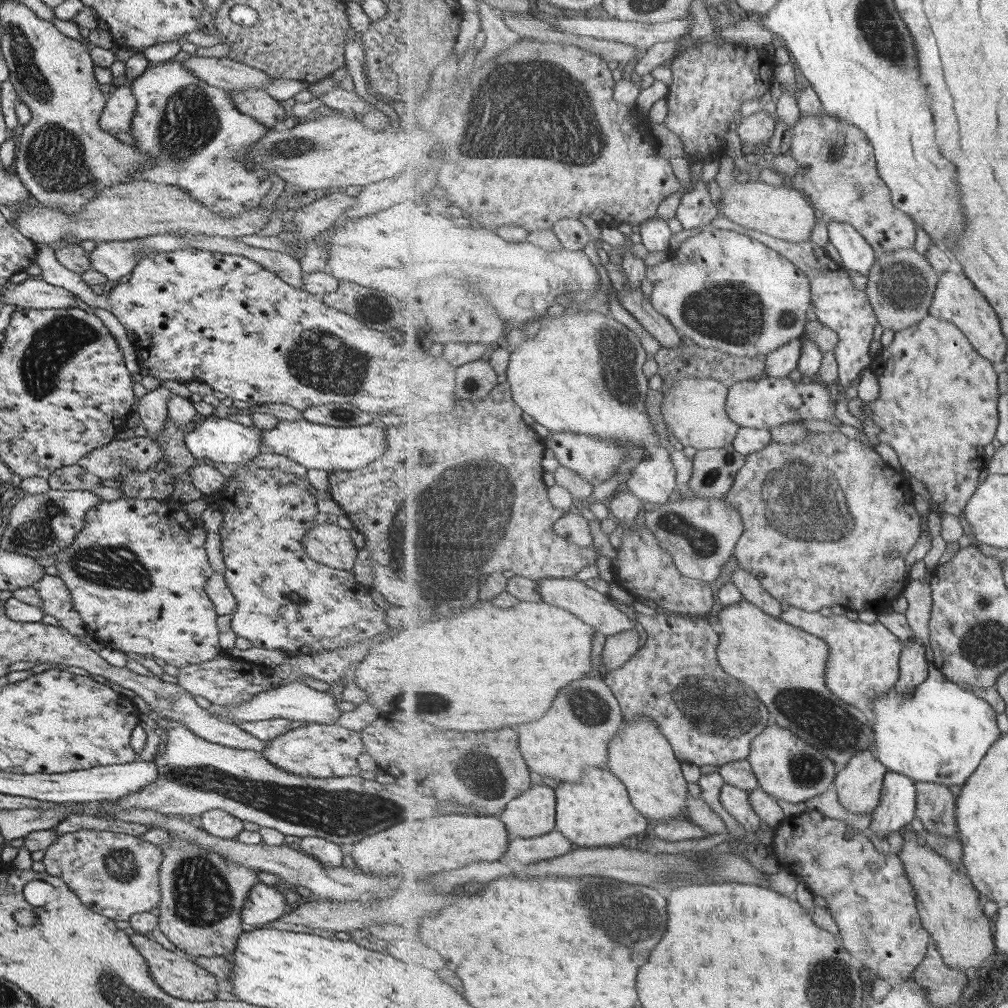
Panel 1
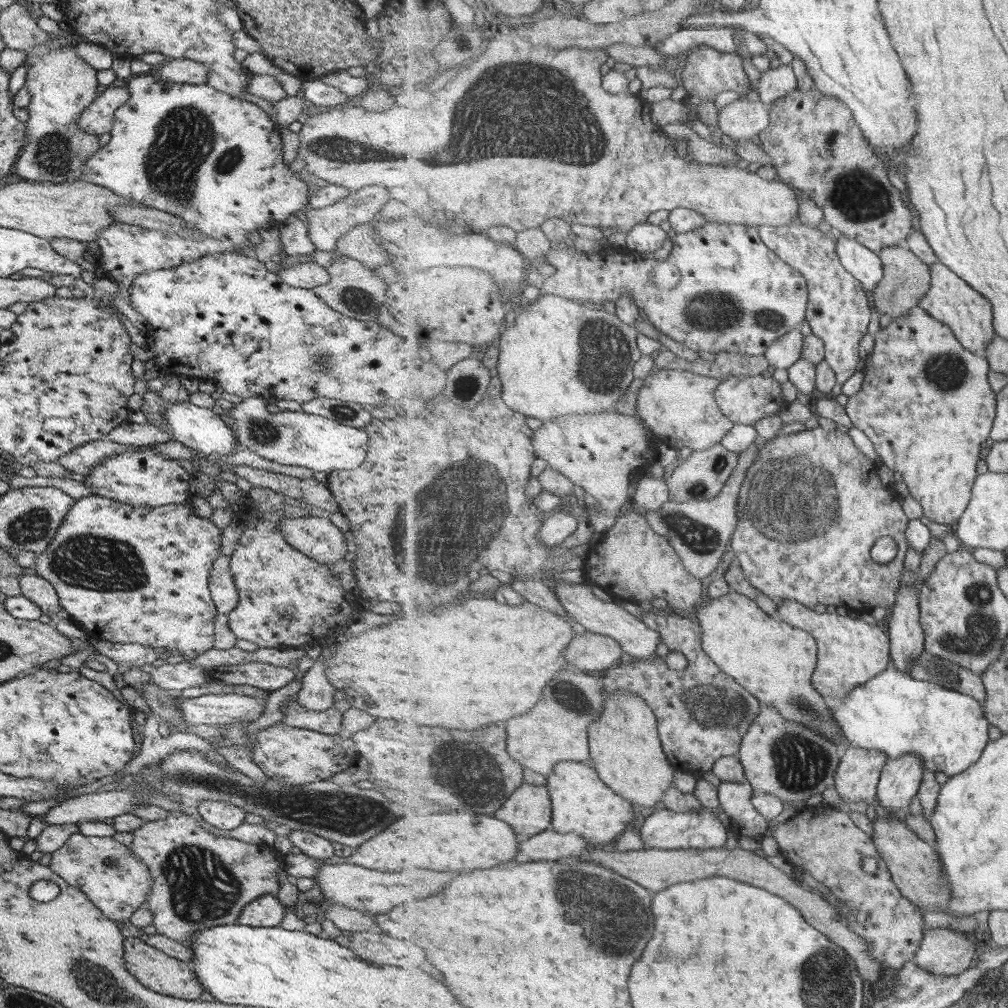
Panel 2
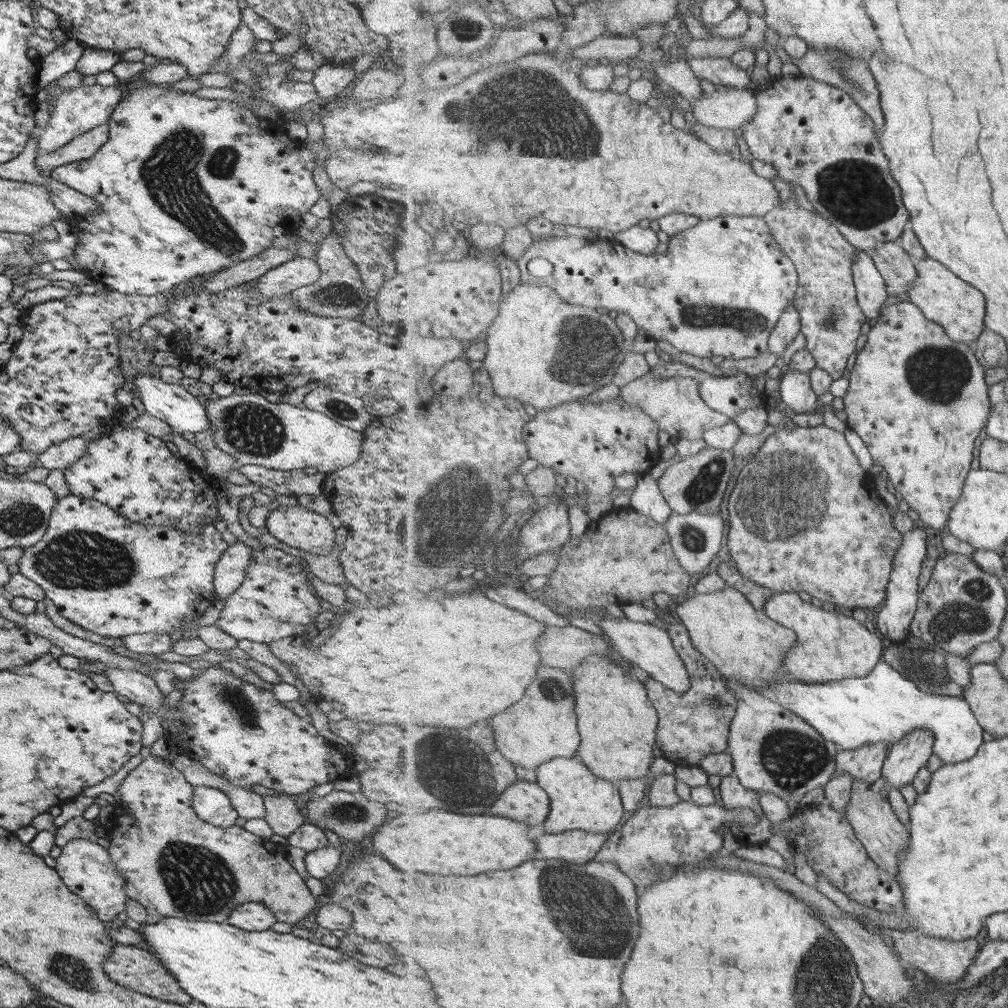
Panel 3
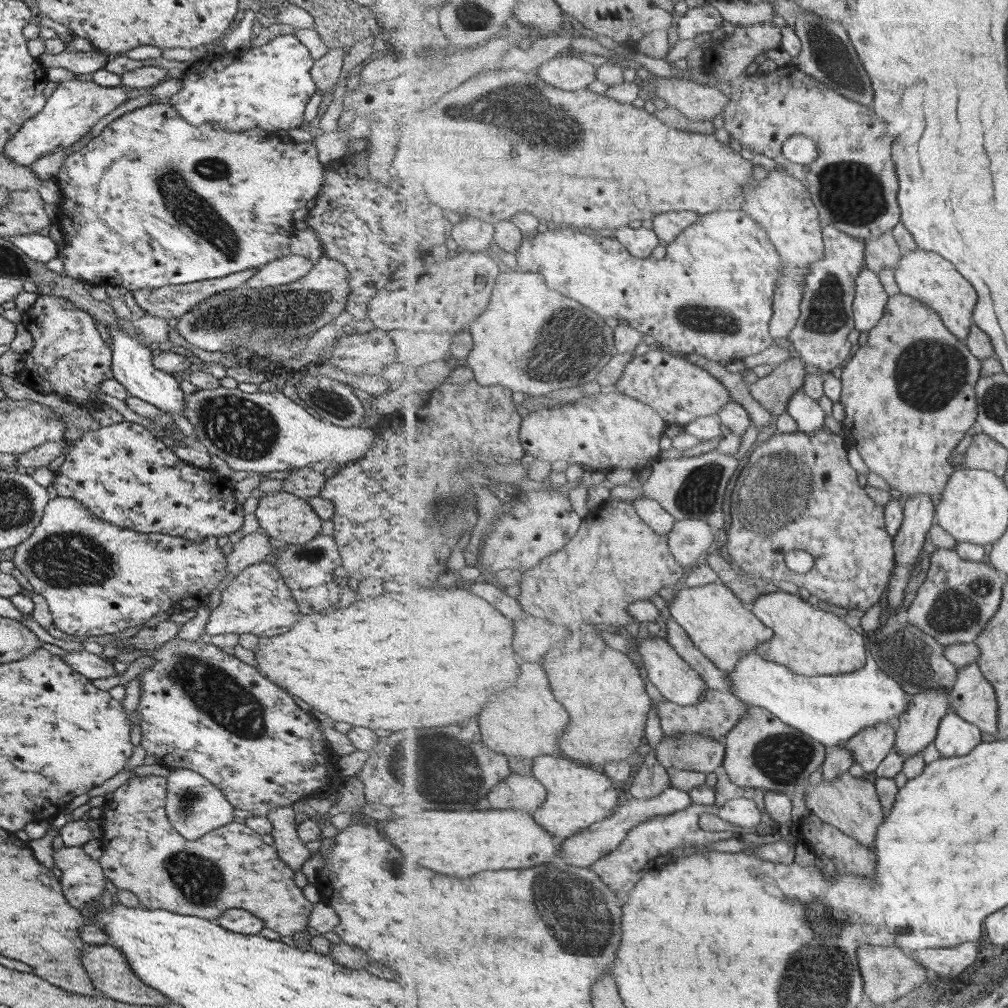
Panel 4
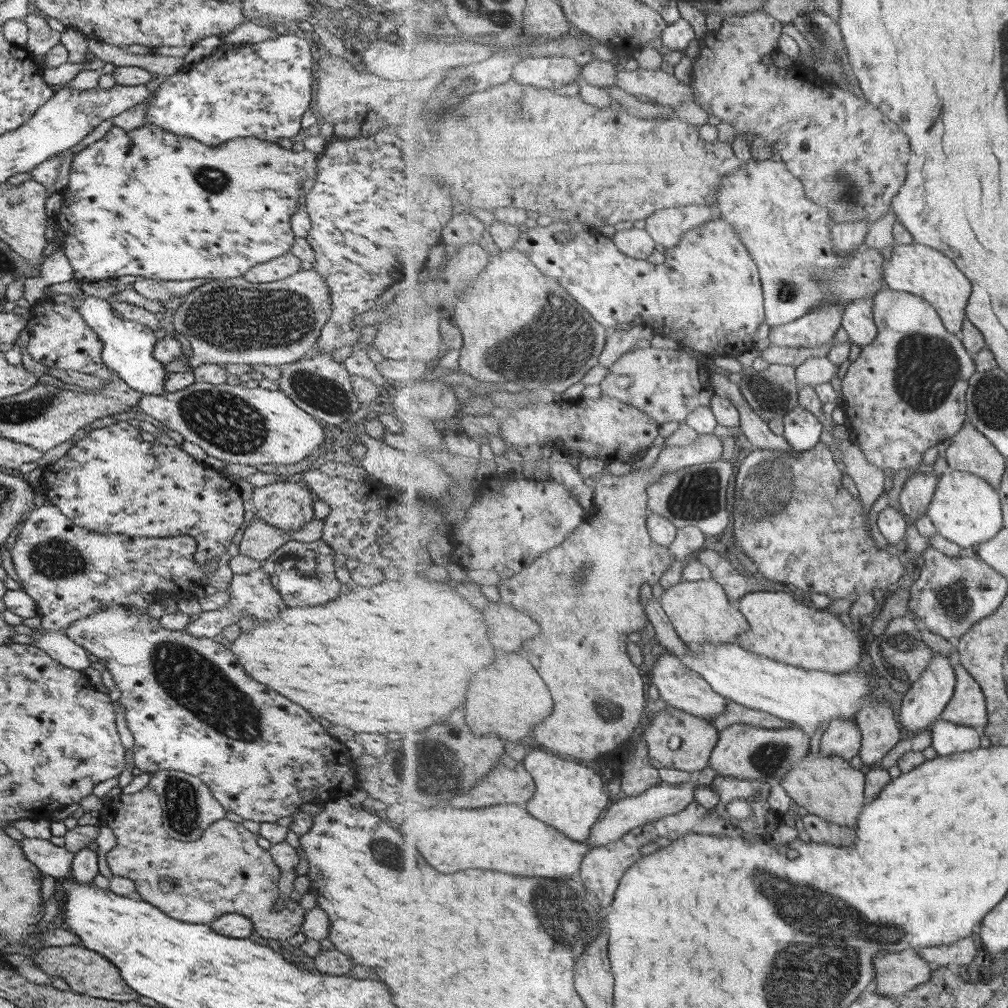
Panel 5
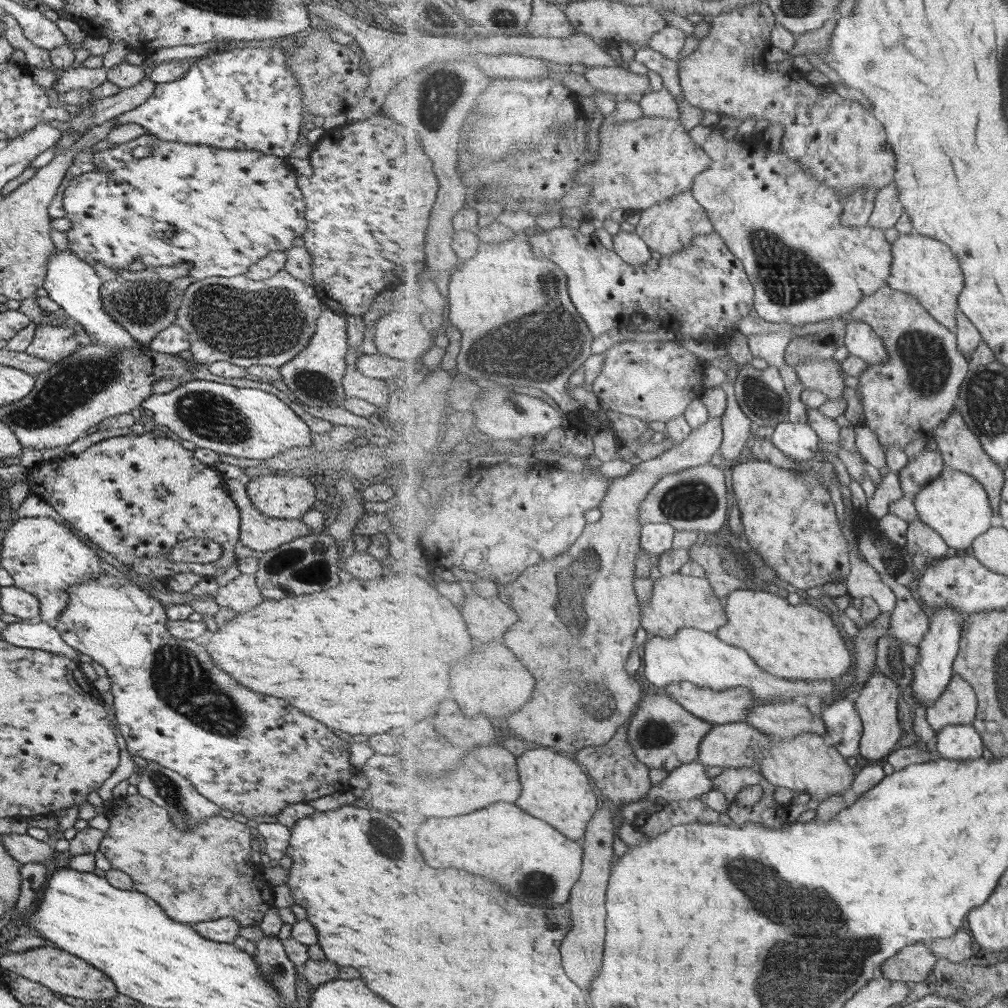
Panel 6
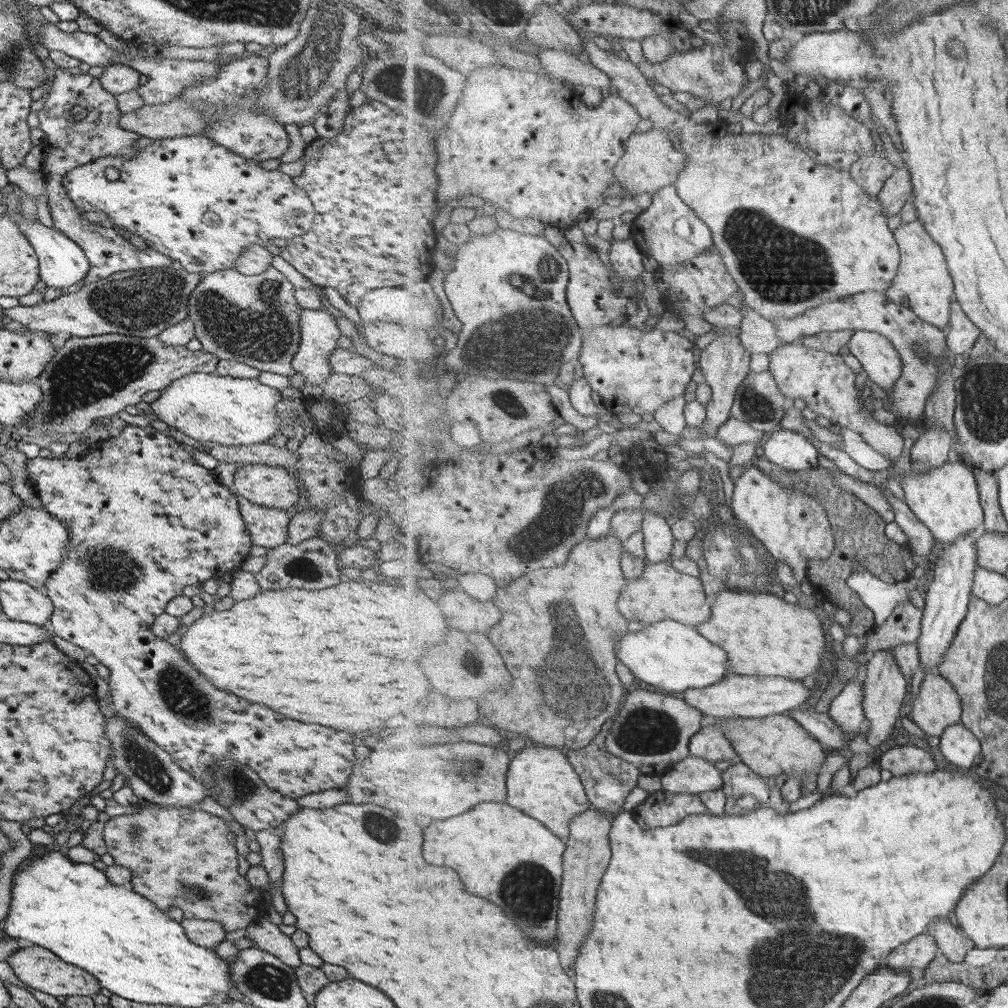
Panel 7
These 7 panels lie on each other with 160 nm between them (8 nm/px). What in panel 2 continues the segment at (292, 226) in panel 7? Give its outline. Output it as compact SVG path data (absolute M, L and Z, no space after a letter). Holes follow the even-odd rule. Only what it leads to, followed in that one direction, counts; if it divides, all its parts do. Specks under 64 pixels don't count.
M139 74L137 77L134 77L128 82L126 89L128 90L129 98L126 100L126 104L122 104L113 113L113 121L111 122L111 129L108 133L110 135L110 141L104 144L98 152L90 156L82 164L82 178L80 180L104 186L112 193L130 201L135 201L136 204L143 204L143 206L159 209L160 211L165 211L170 215L176 216L184 225L188 226L188 230L193 236L199 235L200 238L193 240L192 237L175 236L173 232L163 234L157 230L142 228L136 226L134 222L125 224L114 221L113 224L98 232L96 236L95 244L99 246L99 250L101 251L97 275L101 275L114 283L119 282L119 284L123 284L128 289L132 280L137 275L143 274L143 272L149 272L149 270L169 270L173 266L181 266L181 263L194 261L195 259L201 258L201 255L209 253L239 252L241 247L247 248L251 244L246 239L248 232L251 232L251 230L257 231L265 223L279 226L290 214L299 210L303 205L307 205L307 185L299 179L298 175L289 171L287 164L283 165L278 127L270 121L266 113L257 107L257 105L219 92L206 84L167 83L156 75L152 76L149 74Z

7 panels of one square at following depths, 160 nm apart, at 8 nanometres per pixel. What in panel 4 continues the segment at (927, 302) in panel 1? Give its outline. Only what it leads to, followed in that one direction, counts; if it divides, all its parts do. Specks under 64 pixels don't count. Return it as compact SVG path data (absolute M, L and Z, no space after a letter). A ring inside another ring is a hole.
M891 232L866 242L866 267L881 272L883 268L895 270L901 263L901 248Z

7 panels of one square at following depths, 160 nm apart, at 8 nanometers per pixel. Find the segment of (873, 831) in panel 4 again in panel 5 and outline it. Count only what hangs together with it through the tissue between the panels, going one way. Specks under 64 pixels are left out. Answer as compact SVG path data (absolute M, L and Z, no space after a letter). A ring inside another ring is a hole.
M820 748L818 750L818 753L809 753L801 764L790 770L788 776L782 778L781 784L794 803L803 806L809 813L841 826L858 828L861 813L869 803L865 794L866 774L853 768L849 760L839 756L825 756Z

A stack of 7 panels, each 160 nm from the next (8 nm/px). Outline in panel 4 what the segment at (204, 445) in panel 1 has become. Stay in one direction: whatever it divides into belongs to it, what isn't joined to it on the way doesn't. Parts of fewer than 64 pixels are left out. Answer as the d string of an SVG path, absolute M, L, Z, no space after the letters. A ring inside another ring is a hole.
M111 329L108 331L111 337L110 367L112 378L121 386L126 388L129 396L138 398L162 410L162 414L167 414L181 431L180 438L186 437L195 432L193 426L184 417L185 394L175 381L175 376L161 372L152 365L153 355L156 353L150 346L145 347L127 334L127 331Z

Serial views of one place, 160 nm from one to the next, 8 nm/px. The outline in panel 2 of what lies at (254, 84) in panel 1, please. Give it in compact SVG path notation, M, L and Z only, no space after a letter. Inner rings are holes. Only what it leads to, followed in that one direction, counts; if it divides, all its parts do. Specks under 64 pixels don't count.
M171 60L157 71L156 76L167 83L206 84L207 65L193 60Z

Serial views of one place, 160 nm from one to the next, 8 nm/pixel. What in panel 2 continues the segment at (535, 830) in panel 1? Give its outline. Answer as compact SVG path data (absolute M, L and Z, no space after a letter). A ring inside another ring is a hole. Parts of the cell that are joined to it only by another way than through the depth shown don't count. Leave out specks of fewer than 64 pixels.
M524 783L492 815L508 822L521 839L532 837L552 826L552 796L547 786Z

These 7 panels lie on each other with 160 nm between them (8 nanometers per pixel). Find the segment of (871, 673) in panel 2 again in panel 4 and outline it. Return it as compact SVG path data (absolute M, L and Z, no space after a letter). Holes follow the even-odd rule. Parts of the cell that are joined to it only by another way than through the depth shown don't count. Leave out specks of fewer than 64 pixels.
M781 590L765 594L755 601L752 611L776 632L772 640L760 644L757 653L771 662L788 666L797 674L833 676L861 670L867 664L867 638L870 635L859 634L837 614L819 610L799 595Z

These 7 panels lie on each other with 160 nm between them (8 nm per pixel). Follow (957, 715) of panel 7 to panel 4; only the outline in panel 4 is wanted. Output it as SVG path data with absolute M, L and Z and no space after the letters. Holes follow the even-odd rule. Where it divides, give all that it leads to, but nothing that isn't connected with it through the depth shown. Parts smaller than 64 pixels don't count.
M977 663L959 670L959 680L951 688L950 706L961 718L975 723L982 732L996 736L1000 729L1000 702L996 688Z

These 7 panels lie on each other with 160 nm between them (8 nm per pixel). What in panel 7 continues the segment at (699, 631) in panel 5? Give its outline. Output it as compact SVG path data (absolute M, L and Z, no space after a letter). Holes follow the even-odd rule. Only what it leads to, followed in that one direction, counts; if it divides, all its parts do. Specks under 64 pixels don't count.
M670 561L647 562L645 572L639 578L628 579L617 606L628 621L638 621L643 626L667 618L697 626L713 616L712 599L707 598L703 582L699 577L682 573Z

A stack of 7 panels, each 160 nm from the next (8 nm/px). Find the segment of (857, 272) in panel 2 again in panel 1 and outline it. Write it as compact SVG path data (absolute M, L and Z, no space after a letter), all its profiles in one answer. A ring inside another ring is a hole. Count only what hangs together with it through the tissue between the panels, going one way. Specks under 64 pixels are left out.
M828 220L830 242L839 252L843 266L869 276L870 268L877 264L877 251L852 224Z

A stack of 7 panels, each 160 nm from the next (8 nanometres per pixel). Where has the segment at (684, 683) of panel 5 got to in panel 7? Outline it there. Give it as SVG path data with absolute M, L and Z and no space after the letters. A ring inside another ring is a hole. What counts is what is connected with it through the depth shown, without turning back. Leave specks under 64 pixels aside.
M730 674L724 680L702 689L689 689L684 699L708 718L765 718L792 711L811 696L811 689L799 679L787 676Z

